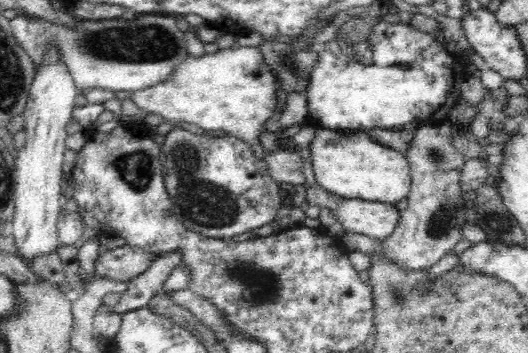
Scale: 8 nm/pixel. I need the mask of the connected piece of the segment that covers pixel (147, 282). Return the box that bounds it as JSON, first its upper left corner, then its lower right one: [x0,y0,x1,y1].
[110,252,181,316]

